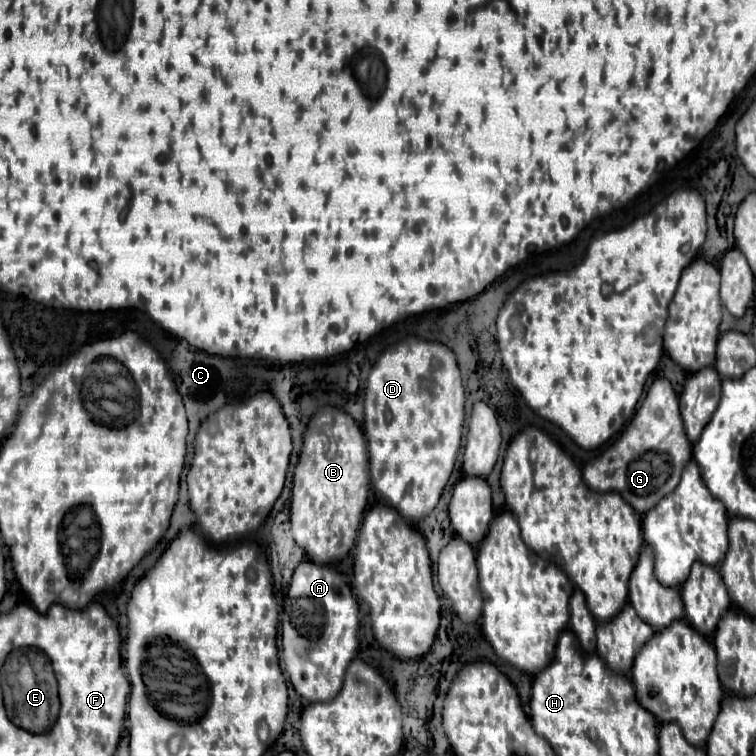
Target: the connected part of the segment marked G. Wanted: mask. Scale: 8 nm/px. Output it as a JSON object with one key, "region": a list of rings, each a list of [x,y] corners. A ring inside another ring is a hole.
{"region":[[[657,375],[631,423],[609,449],[593,457],[583,467],[583,477],[593,491],[619,491],[625,501],[637,509],[637,513],[647,513],[653,509],[653,505],[657,505],[657,501],[661,501],[679,485],[681,473],[691,459],[693,447],[685,433],[679,397],[669,379]]]}

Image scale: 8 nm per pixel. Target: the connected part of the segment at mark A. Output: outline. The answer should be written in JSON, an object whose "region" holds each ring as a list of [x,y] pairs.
{"region":[[[309,559],[297,565],[287,597],[281,639],[289,679],[305,701],[329,701],[329,697],[339,693],[345,669],[357,653],[359,605],[343,573]]]}

